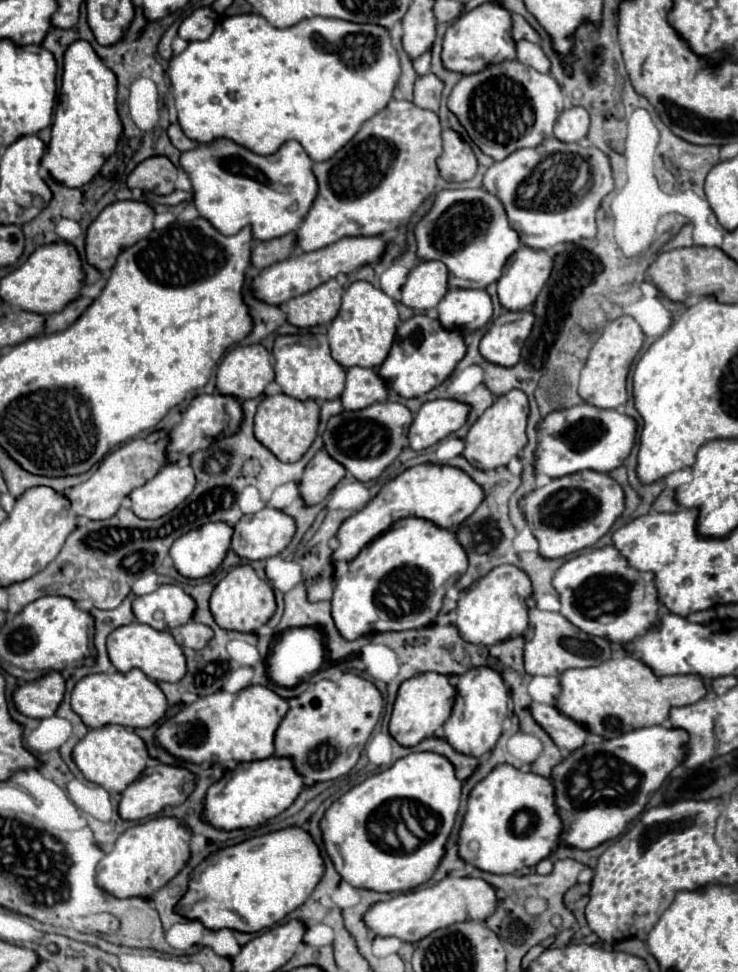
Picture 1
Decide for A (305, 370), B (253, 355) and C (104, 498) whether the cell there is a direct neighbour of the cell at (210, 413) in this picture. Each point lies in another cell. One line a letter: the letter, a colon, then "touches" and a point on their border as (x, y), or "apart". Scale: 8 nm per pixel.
A: apart
B: touches (228, 395)
C: touches (166, 448)

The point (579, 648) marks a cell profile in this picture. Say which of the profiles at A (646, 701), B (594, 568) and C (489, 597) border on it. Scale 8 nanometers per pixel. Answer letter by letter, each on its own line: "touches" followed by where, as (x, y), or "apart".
A: touches (586, 667)
B: touches (582, 629)
C: touches (528, 621)

